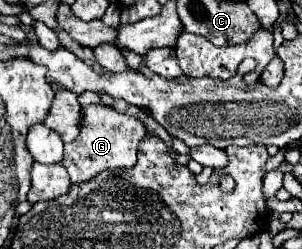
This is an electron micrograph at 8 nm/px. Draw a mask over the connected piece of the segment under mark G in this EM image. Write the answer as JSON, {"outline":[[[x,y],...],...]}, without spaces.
{"outline":[[[104,105],[84,107],[82,117],[84,117],[84,123],[82,123],[82,131],[78,139],[64,147],[62,163],[72,183],[88,181],[106,169],[128,169],[136,165],[138,143],[142,141],[142,137],[148,135],[146,127],[138,119],[130,115],[120,115],[112,107],[104,107]]]}

